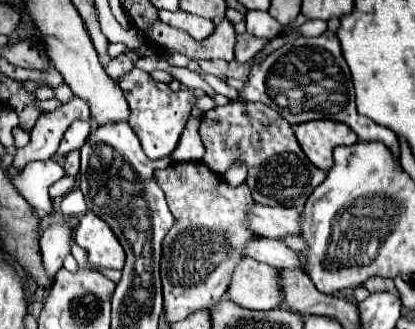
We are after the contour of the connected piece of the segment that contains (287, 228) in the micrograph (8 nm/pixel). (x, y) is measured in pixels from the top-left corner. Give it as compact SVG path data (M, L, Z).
M256 204L248 214L248 224L256 236L264 238L286 238L300 234L302 214L296 208L270 208Z

